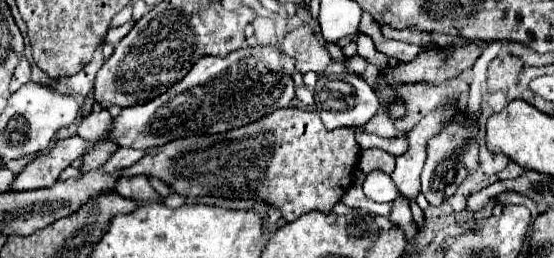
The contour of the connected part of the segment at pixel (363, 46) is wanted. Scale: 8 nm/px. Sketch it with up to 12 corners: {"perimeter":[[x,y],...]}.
{"perimeter":[[359,34],[357,54],[377,66],[387,66],[387,58],[371,48],[371,40]]}

